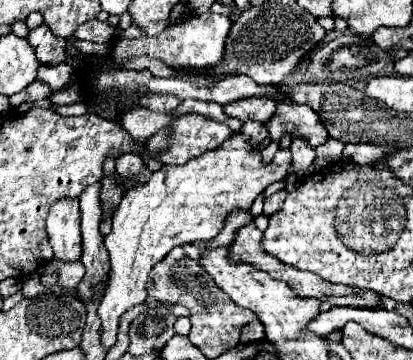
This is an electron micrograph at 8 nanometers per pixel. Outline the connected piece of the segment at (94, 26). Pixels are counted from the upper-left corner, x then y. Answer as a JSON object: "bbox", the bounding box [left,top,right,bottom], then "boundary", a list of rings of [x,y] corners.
{"bbox":[75,20,115,42],"boundary":[[[89,20],[85,24],[81,24],[77,30],[75,30],[75,38],[79,40],[89,40],[89,42],[109,42],[115,34],[115,26],[109,24],[109,22],[101,22],[101,20]]]}

